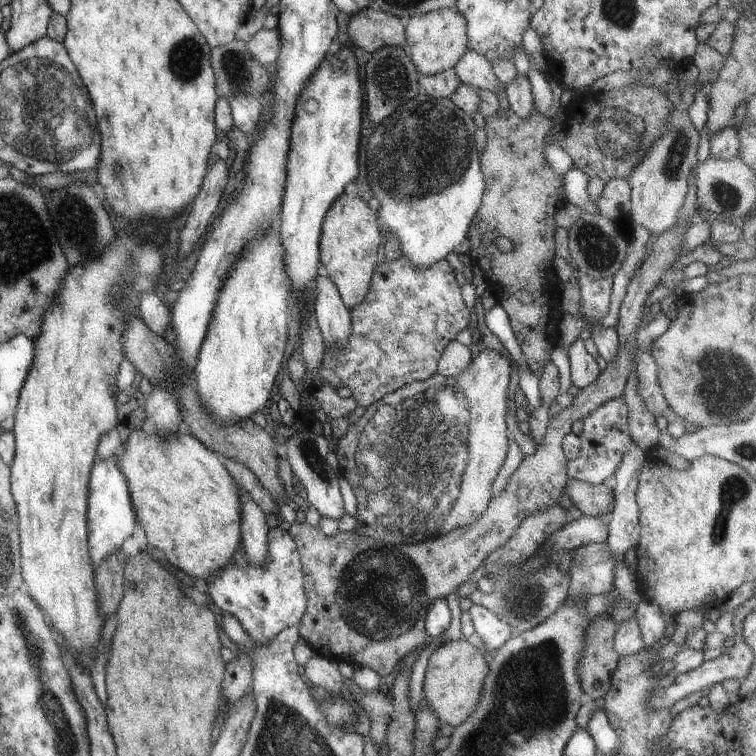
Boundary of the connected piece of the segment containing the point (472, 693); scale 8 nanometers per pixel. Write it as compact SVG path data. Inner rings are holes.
M469 639L445 641L430 654L422 682L422 696L439 724L457 726L473 712L487 671L484 651Z

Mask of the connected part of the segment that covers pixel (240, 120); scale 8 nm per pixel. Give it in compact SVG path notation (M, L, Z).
M238 94L227 100L234 132L237 132L237 128L239 128L247 136L256 135L255 124L257 124L257 119L260 116L259 111L261 110L258 98L256 96L253 98L253 96L241 96L241 94Z

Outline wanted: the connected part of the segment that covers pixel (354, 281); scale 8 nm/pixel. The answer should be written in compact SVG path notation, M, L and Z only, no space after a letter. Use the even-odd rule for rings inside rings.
M341 193L324 214L318 244L320 263L326 268L326 273L348 309L358 305L369 288L383 233L379 227L376 214L358 196L349 197Z

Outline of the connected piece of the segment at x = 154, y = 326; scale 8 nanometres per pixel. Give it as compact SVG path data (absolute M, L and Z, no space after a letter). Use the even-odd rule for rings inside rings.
M155 292L140 293L138 312L147 328L163 339L163 332L170 326L169 307L155 295Z

